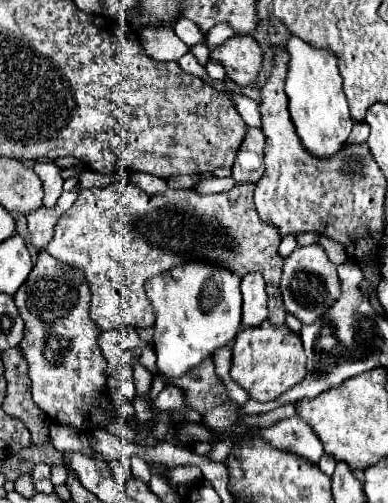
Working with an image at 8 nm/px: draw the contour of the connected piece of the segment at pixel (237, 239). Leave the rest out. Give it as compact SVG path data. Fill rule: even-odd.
M131 182L79 190L75 204L59 218L47 252L83 270L93 294L91 318L101 330L153 326L155 312L147 300L145 282L187 262L211 262L239 278L259 270L267 282L269 322L283 326L287 310L279 290L285 262L279 256L281 236L277 226L263 222L257 214L253 190L255 182L241 182L221 194L199 194L193 188L147 194Z

